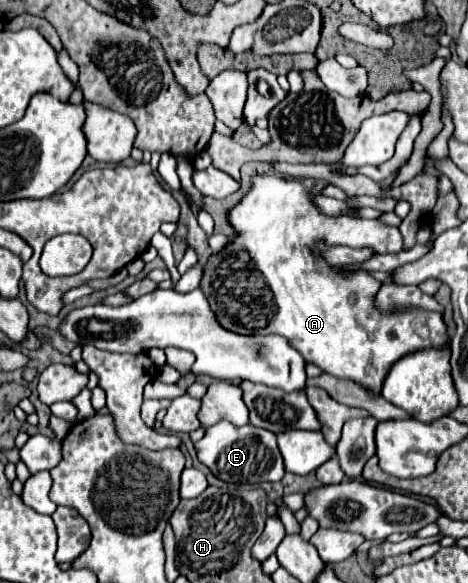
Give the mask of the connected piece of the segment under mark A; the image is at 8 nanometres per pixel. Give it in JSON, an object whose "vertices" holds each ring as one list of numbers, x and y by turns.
{"vertices":[[269,174,253,178,251,192,229,212,229,220,237,230,237,238,223,252,211,256,205,262,205,274,201,280,201,288,223,328,237,334,257,334,257,330,259,334,281,334,301,352,305,362,319,366,325,374,335,378,345,378,357,382,359,386,369,386,373,394,381,394,379,390,387,372,403,356,425,348,445,348,449,344,451,338,439,312,409,310,391,316,379,314,373,308,373,296,381,282,375,282,363,270,343,278,319,256,315,248,317,240,325,240,328,246,367,247,375,254,395,254,403,250,403,236,397,228,377,220,323,216,311,204,309,194,299,182]]}

